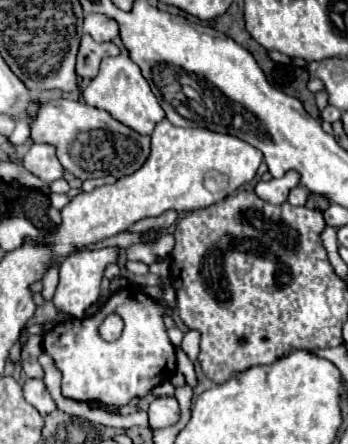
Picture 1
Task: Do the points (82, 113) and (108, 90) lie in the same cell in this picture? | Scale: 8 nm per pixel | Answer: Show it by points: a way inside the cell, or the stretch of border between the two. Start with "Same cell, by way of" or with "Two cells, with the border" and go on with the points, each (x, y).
Two cells, with the border (80, 97), (83, 101), (86, 101), (86, 104), (108, 111), (112, 118), (124, 123), (124, 126), (135, 130), (138, 134), (151, 136)

